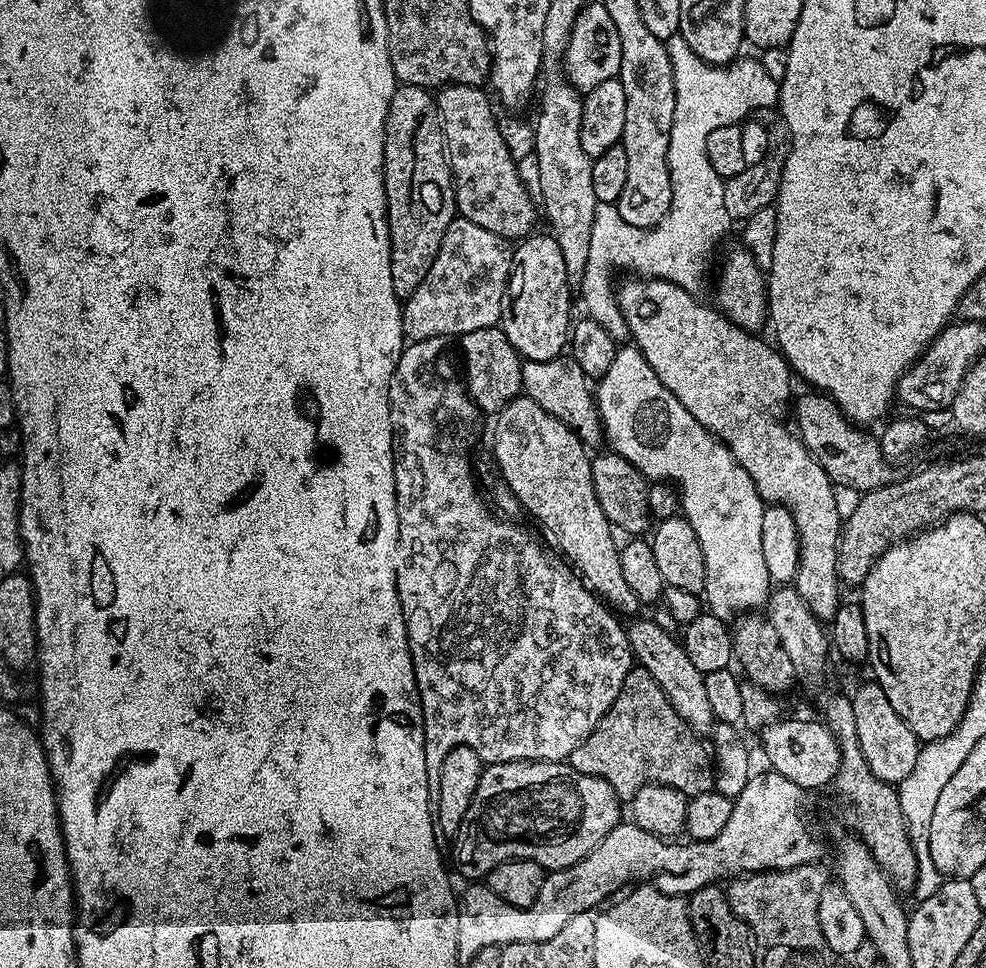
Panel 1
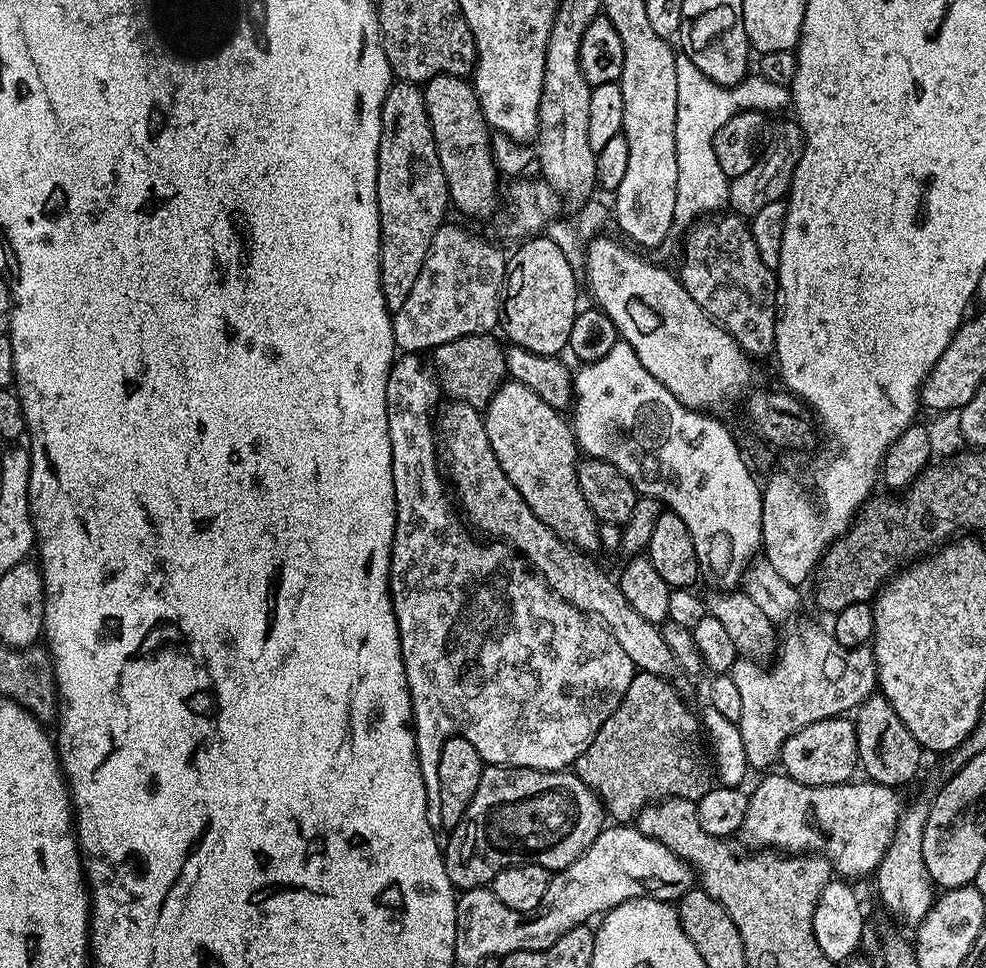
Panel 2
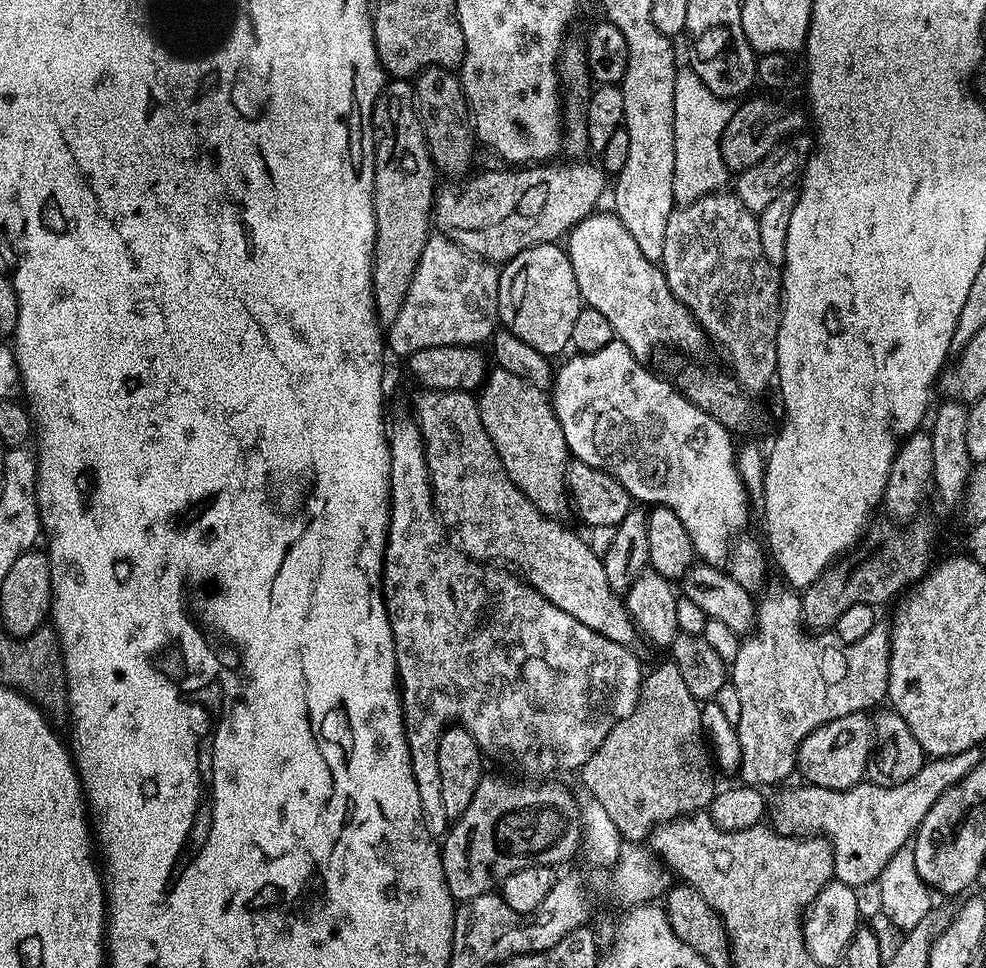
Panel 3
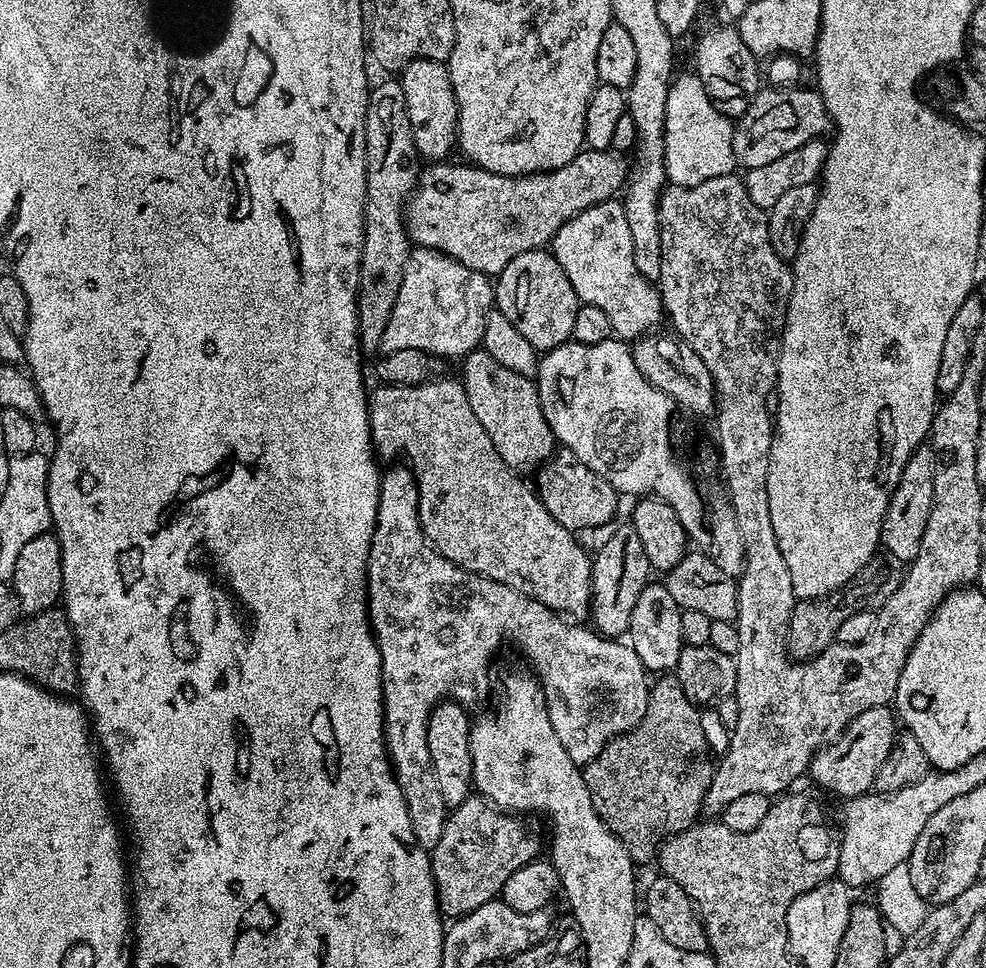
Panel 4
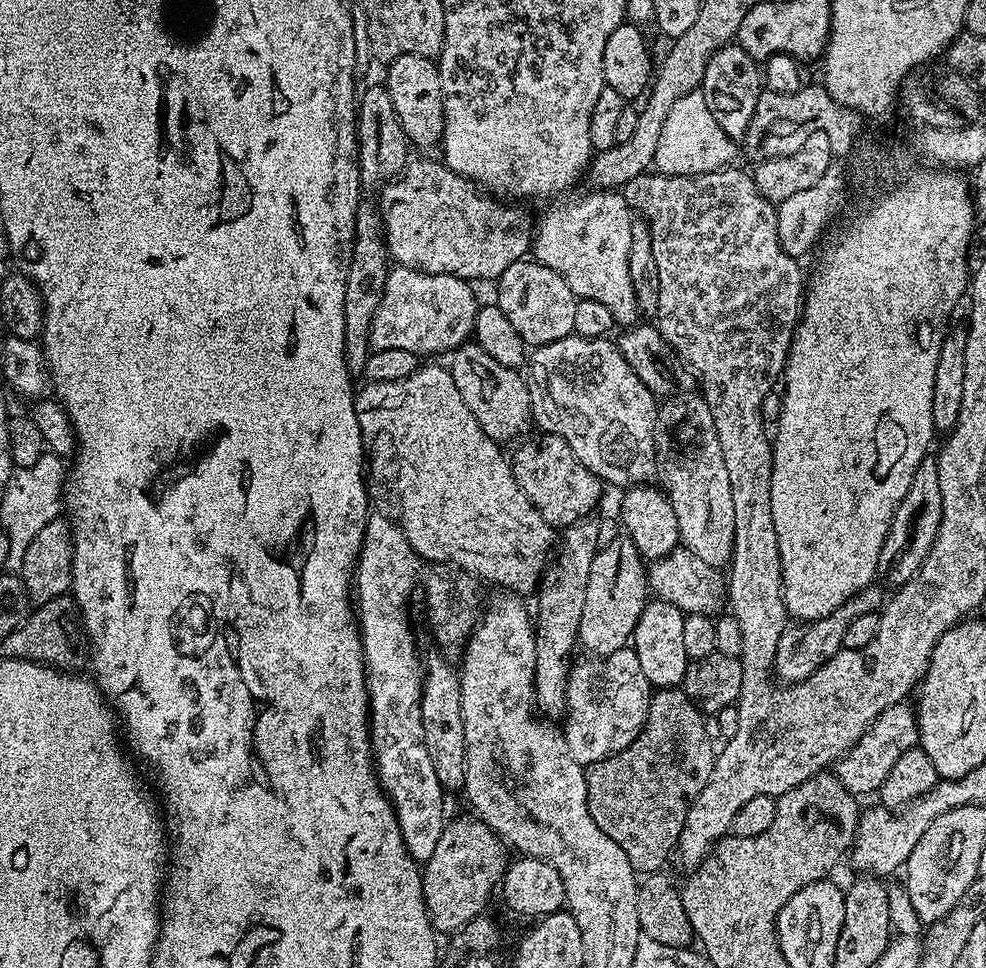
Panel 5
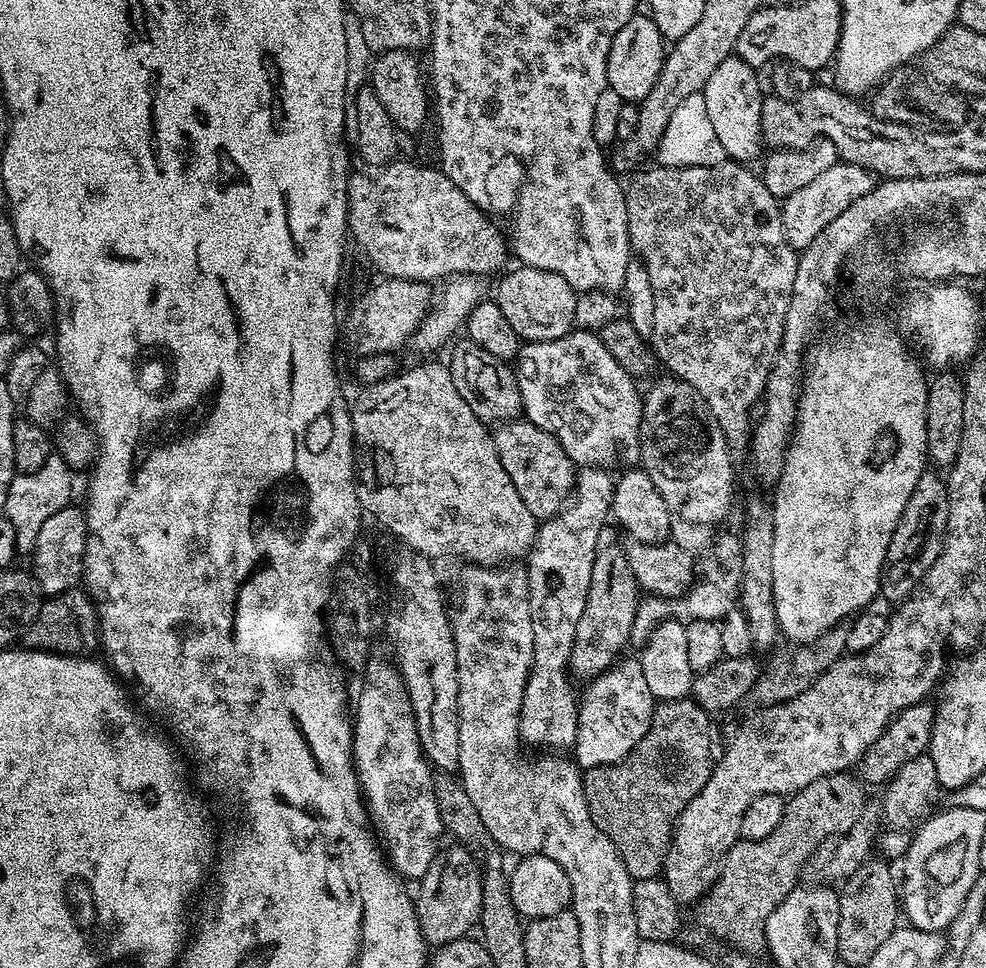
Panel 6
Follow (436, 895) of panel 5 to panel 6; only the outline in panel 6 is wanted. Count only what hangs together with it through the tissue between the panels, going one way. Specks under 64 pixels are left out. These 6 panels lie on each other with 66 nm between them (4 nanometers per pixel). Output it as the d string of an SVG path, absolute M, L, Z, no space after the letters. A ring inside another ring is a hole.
M453 847L437 852L434 862L430 862L426 874L418 881L420 889L414 892L416 917L429 946L463 940L471 933L468 931L472 927L475 929L480 922L483 902L481 862L464 847Z

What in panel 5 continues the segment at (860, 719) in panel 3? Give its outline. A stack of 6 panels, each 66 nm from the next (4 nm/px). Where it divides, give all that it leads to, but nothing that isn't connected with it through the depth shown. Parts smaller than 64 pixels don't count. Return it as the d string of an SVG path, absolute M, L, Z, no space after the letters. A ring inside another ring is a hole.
M904 702L887 707L872 723L862 738L855 743L851 751L841 756L834 766L834 774L839 781L850 790L852 795L877 793L890 774L891 767L898 762L898 758L919 745L919 732L915 711Z

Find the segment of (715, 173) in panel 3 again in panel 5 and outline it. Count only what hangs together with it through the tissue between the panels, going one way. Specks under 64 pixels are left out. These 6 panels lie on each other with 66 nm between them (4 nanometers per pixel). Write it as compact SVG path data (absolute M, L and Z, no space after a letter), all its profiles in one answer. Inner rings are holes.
M699 91L691 92L692 108L676 110L676 126L662 126L662 138L658 138L658 150L654 161L657 173L665 176L697 176L729 167L738 156L738 148L718 126L710 106L706 106Z

